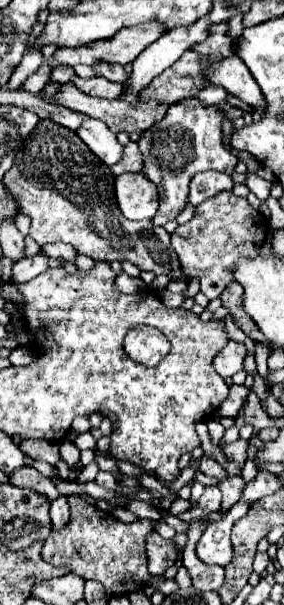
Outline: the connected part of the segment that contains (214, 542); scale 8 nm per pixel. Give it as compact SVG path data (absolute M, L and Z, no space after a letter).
M239 502L229 510L225 520L207 526L207 530L203 532L203 536L197 542L197 556L205 564L227 566L227 562L231 562L231 558L233 558L233 548L231 548L231 540L229 540L231 526L239 516L243 516L247 512L247 508L249 508L249 504Z

